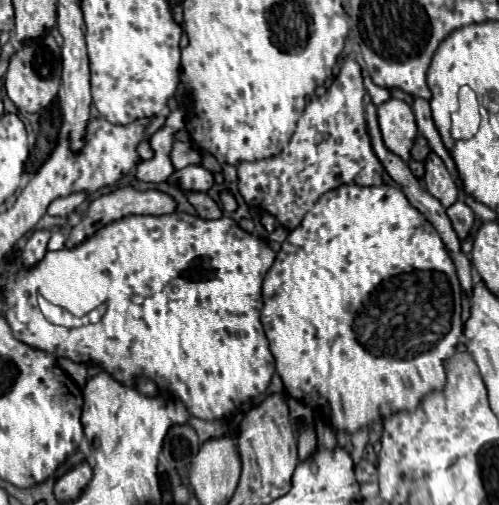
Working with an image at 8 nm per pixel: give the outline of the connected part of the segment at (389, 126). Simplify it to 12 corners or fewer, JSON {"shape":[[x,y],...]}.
{"shape":[[378,106],[386,148],[408,162],[418,134],[412,108]]}

